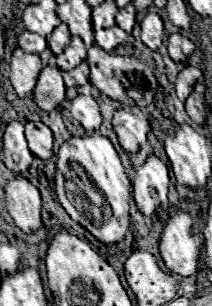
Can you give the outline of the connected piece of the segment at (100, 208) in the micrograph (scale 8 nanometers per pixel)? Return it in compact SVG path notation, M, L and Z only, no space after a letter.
M72 136L60 146L54 190L68 216L84 226L96 240L106 246L124 240L130 228L128 208L132 200L132 184L124 172L118 152L106 136Z

